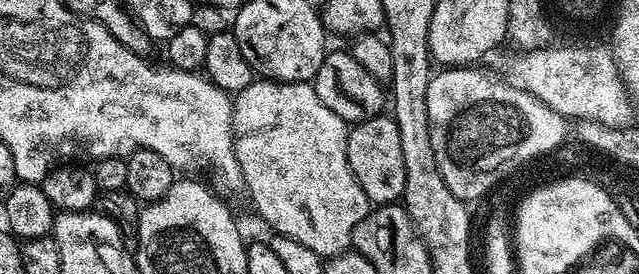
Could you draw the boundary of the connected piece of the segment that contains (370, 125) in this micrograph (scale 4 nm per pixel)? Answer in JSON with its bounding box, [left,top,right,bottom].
[346,115,404,205]

